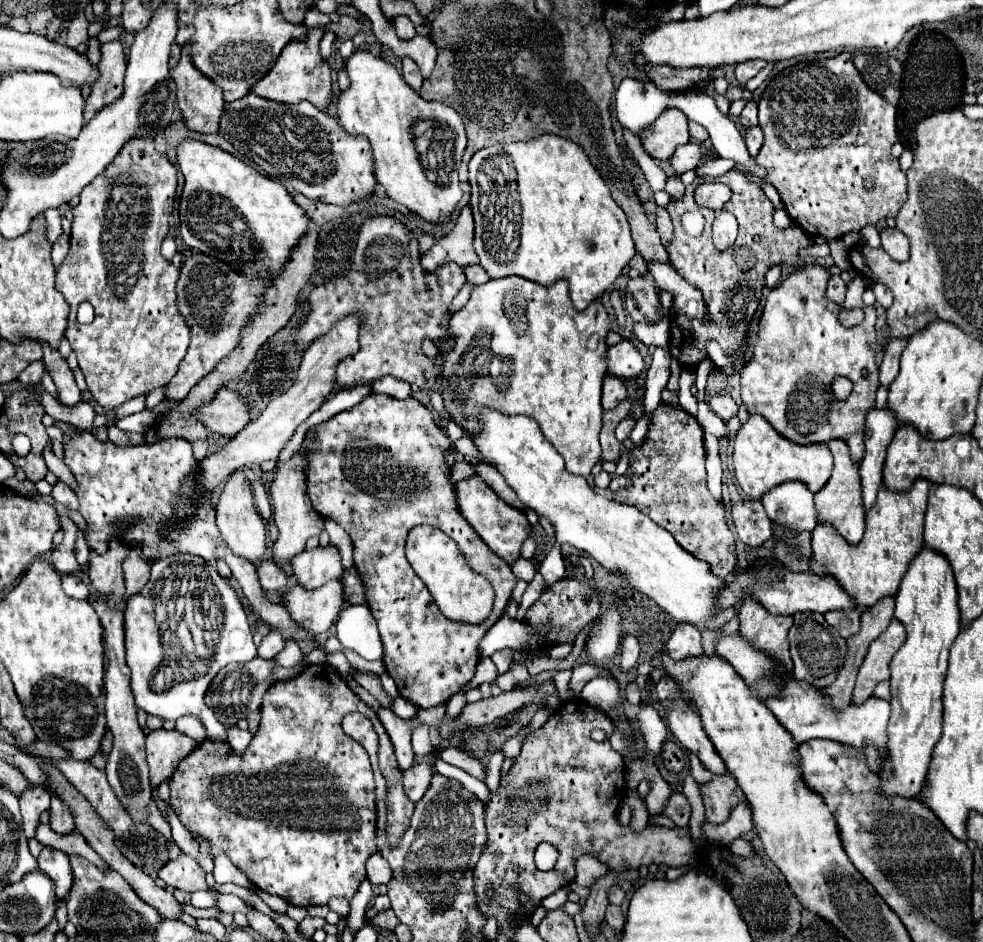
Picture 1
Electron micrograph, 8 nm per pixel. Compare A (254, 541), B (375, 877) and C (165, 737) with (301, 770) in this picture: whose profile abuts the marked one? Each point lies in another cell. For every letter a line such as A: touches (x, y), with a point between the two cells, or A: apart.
A: apart
B: touches (365, 864)
C: touches (182, 759)

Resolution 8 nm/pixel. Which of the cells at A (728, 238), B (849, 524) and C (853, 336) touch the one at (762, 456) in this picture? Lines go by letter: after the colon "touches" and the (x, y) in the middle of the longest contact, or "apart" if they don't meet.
A: apart
B: touches (832, 466)
C: touches (783, 435)

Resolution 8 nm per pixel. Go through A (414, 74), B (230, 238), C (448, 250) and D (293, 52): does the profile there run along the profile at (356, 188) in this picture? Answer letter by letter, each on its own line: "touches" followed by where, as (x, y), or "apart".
A: apart
B: touches (267, 175)
C: apart
D: touches (288, 103)

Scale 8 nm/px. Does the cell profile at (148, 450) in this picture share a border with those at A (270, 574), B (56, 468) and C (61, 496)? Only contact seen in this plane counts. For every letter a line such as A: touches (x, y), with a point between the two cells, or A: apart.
A: touches (258, 580)
B: touches (71, 473)
C: touches (77, 498)

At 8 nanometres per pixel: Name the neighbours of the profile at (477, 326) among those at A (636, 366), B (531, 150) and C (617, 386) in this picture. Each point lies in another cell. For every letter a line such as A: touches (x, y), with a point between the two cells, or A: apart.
A: touches (606, 359)
B: touches (549, 284)
C: touches (601, 391)

